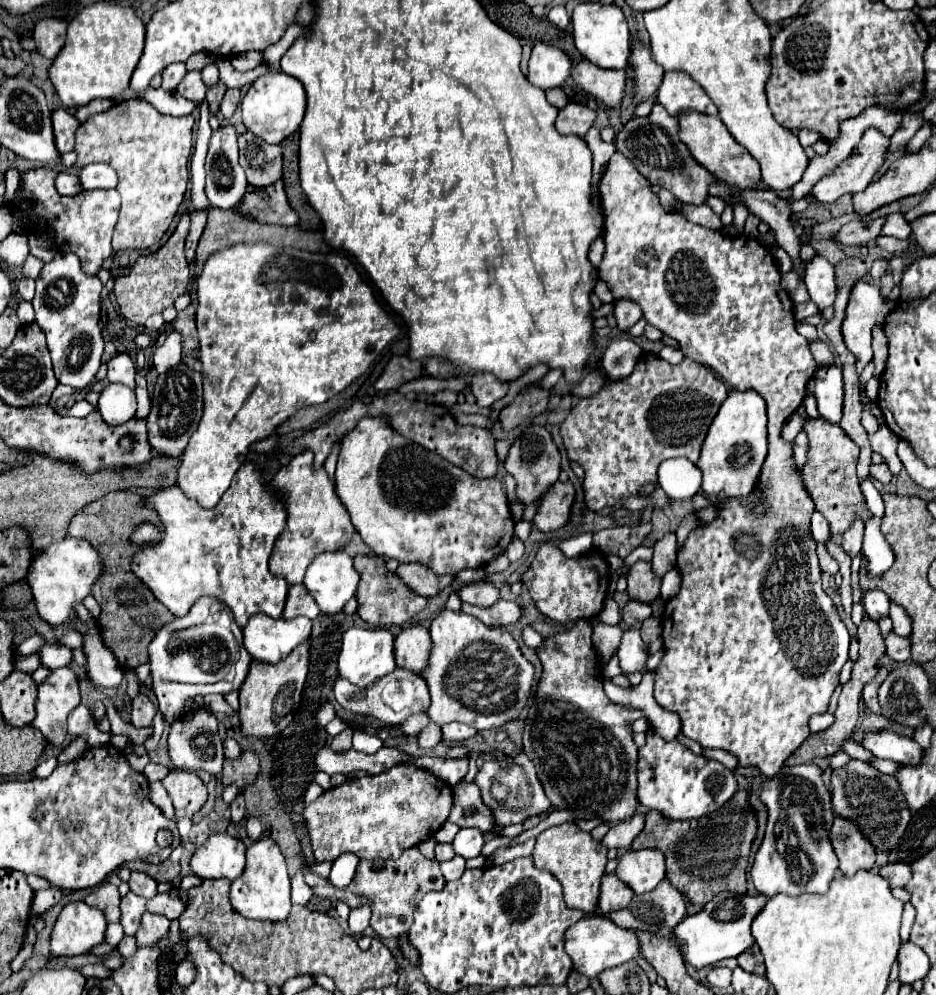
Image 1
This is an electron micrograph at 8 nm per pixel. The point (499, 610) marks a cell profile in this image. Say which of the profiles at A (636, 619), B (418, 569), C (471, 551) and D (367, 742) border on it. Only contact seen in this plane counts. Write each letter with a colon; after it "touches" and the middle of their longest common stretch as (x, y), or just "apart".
A: apart
B: apart
C: apart
D: apart

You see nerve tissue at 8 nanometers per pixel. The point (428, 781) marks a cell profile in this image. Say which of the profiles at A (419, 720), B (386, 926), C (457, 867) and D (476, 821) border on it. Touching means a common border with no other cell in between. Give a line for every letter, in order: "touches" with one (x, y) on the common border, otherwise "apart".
A: apart
B: touches (388, 859)
C: apart
D: touches (451, 803)

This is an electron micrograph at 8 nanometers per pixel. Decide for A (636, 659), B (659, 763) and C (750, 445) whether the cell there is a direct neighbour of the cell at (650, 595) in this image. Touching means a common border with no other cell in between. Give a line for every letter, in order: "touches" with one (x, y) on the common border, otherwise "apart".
A: apart
B: apart
C: apart

